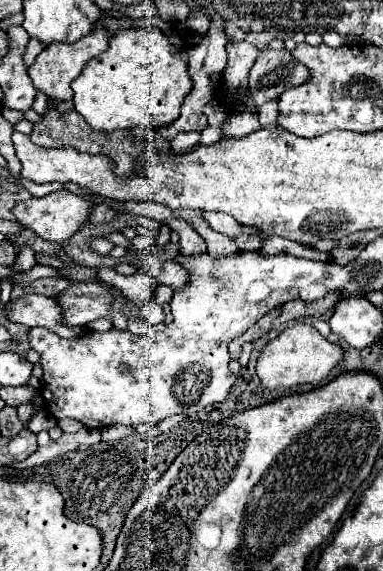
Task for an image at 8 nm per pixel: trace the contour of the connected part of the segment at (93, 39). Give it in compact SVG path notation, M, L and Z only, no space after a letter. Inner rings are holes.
M95 23L93 31L85 37L81 37L75 43L55 43L55 45L47 45L43 49L43 53L35 59L35 63L29 67L29 77L33 79L35 89L43 91L47 97L53 97L57 101L69 101L73 97L71 91L71 81L81 73L81 69L85 67L87 61L91 61L93 57L97 57L99 53L109 49L109 35L107 29L101 23Z

